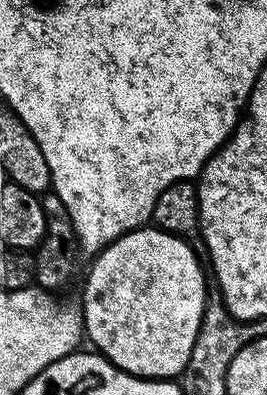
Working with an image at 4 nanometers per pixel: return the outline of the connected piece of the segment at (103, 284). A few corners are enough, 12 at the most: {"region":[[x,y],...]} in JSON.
{"region":[[155,227],[91,258],[87,340],[176,379],[208,298],[197,250]]}

